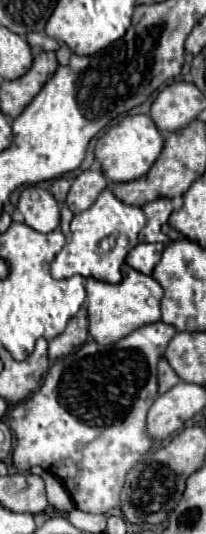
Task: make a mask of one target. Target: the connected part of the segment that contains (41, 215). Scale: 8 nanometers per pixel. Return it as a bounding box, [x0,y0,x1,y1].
[16,187,60,233]

